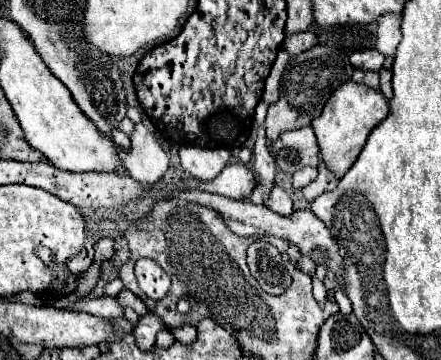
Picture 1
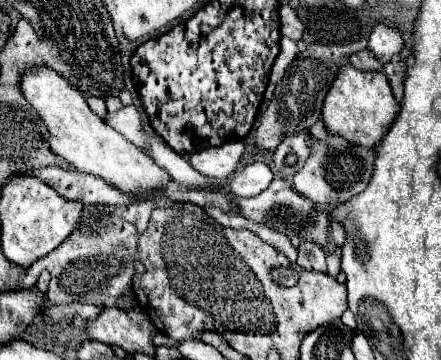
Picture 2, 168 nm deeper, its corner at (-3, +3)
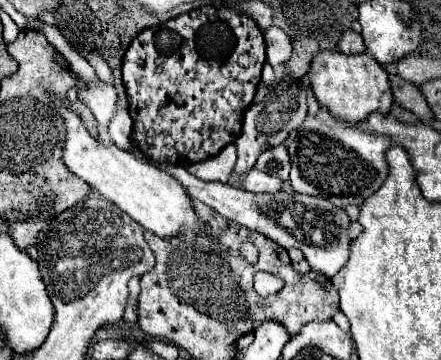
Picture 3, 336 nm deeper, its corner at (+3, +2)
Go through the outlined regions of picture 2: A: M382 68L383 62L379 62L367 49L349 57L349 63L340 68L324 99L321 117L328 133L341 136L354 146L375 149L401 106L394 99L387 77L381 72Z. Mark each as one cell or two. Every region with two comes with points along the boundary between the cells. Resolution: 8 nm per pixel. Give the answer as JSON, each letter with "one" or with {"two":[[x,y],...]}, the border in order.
{"A":{"two":[[349,64],[362,71],[380,71]]}}

